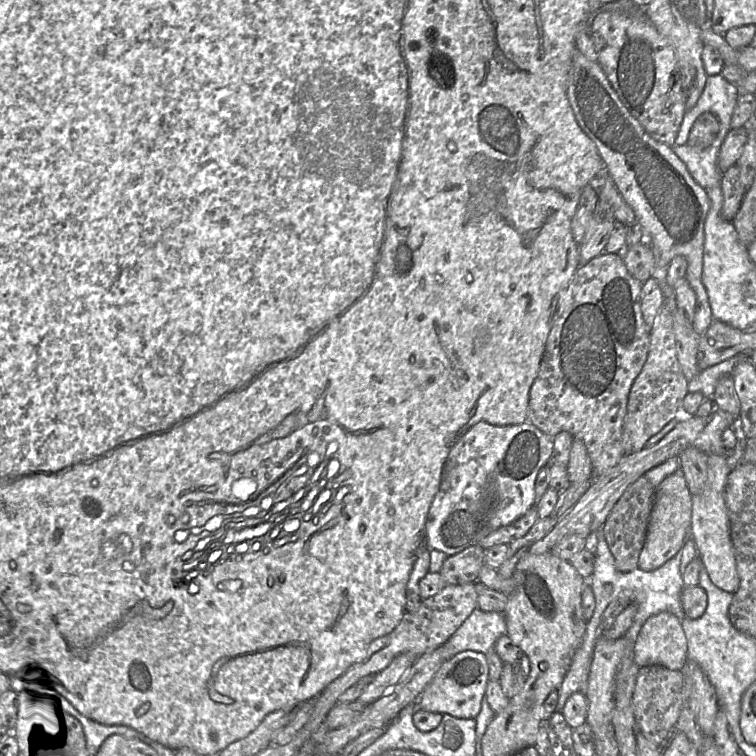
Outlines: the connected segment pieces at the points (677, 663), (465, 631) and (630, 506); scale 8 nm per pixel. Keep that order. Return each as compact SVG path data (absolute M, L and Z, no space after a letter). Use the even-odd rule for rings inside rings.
M664 611L649 617L634 644L634 660L639 668L661 665L681 671L688 662L688 644L681 621Z
M476 608L439 648L446 660L467 650L487 654L494 649L497 640L505 634L507 634L507 625L503 613L485 612Z
M642 475L627 487L603 525L605 541L614 557L617 569L621 572L631 572L638 568L638 559L645 543L655 491L656 488Z

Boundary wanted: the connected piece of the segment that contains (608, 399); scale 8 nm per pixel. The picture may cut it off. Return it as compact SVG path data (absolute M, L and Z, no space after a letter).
M603 252L591 259L588 263L579 266L560 299L553 319L551 330L546 340L544 352L540 361L537 375L529 391L527 420L545 434L554 437L562 431L569 432L573 438L580 439L586 446L592 465L592 477L614 467L625 455L622 447L622 425L626 414L628 395L631 386L639 375L648 355L650 337L641 313L640 293L641 286L633 278L621 258L621 254Z

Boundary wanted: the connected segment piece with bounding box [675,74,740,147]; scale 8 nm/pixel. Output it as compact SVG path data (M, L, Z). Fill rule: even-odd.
M721 74L707 77L706 85L696 105L686 111L679 129L675 146L687 145L688 136L697 118L705 113L713 113L719 121L719 132L711 145L720 147L729 133L732 114L739 98L739 89Z

